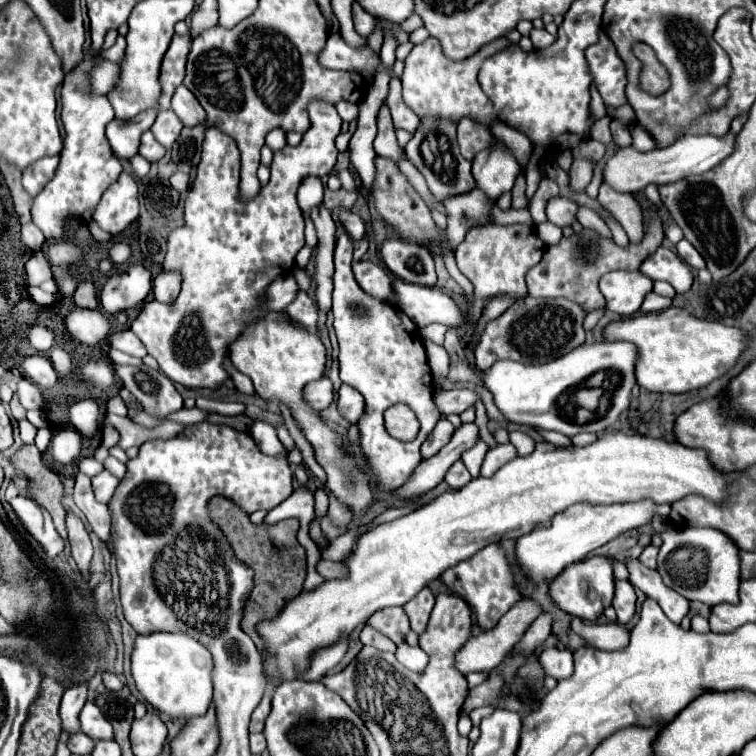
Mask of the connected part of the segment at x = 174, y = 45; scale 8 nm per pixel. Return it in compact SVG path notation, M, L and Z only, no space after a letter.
M173 35L173 41L163 57L161 65L161 109L169 109L169 101L173 91L183 83L185 77L185 63L189 55L189 43L193 41L191 35Z

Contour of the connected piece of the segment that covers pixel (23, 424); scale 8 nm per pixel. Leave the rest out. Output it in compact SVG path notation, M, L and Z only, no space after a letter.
M25 419L25 421L19 421L19 431L21 431L21 439L23 439L23 443L31 445L31 443L33 443L33 439L35 439L37 427L35 427L35 425L31 425L31 423Z

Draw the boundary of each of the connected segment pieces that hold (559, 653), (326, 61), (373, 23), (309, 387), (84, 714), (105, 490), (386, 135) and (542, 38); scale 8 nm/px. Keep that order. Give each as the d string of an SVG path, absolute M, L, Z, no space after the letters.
M549 647L539 653L539 661L545 669L545 675L559 679L569 679L573 675L573 653L569 649Z
M329 35L319 61L327 69L347 69L347 71L367 71L375 73L379 65L379 57L369 49L353 49L349 47L341 35Z
M353 3L353 21L355 21L355 31L363 37L369 37L377 29L377 19L363 11L359 3Z
M327 375L305 385L305 403L309 403L313 411L323 411L325 407L329 407L331 401L333 401L333 385Z
M85 703L79 719L81 719L81 731L89 735L93 741L113 739L111 723L101 715L101 709L95 703Z
M103 469L99 475L95 475L91 479L93 483L93 491L95 491L95 499L101 503L107 503L115 491L115 487L119 485L119 479L115 475L111 475L107 469Z
M387 103L381 105L381 111L379 111L379 135L375 139L375 151L377 155L381 157L389 157L393 161L399 161L401 157L401 147L397 145L397 137L395 137L395 127L393 127L393 121L391 121L391 115L389 115L389 107Z
M533 29L531 31L531 41L533 41L535 49L543 49L543 47L549 47L555 41L555 37L549 35L545 29Z

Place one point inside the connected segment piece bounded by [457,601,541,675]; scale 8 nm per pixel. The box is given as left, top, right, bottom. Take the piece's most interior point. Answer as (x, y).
(484, 652)

